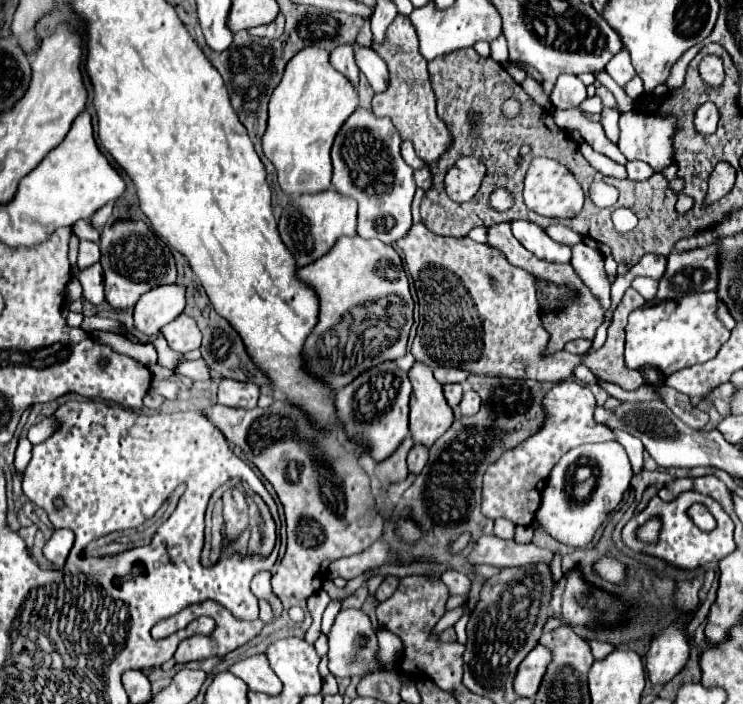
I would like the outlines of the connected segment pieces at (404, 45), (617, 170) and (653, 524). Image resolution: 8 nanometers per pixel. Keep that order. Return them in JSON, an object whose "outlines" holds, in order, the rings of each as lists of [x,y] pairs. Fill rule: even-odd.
{"outlines":[[[[398,16],[390,26],[388,26],[388,36],[384,38],[384,44],[376,48],[372,44],[372,50],[382,56],[382,60],[388,64],[390,72],[390,82],[388,88],[380,94],[374,94],[372,98],[372,112],[376,116],[388,116],[396,130],[400,132],[402,140],[412,140],[416,156],[424,164],[434,164],[440,160],[444,152],[452,146],[452,134],[448,132],[448,126],[438,118],[436,114],[436,98],[434,90],[428,80],[428,70],[426,70],[426,60],[420,56],[418,50],[418,36],[416,30],[412,28],[412,22],[408,16]]],[[[580,144],[580,152],[584,154],[584,158],[598,170],[598,172],[602,172],[602,174],[606,174],[606,176],[614,176],[614,178],[626,178],[626,170],[620,166],[620,164],[616,164],[614,160],[610,160],[610,158],[606,158],[604,154],[600,154],[600,152],[596,152],[590,144]]],[[[652,518],[644,524],[644,528],[638,528],[636,530],[636,536],[640,536],[640,540],[648,542],[648,544],[654,544],[658,540],[658,534],[660,534],[660,520]]]]}

